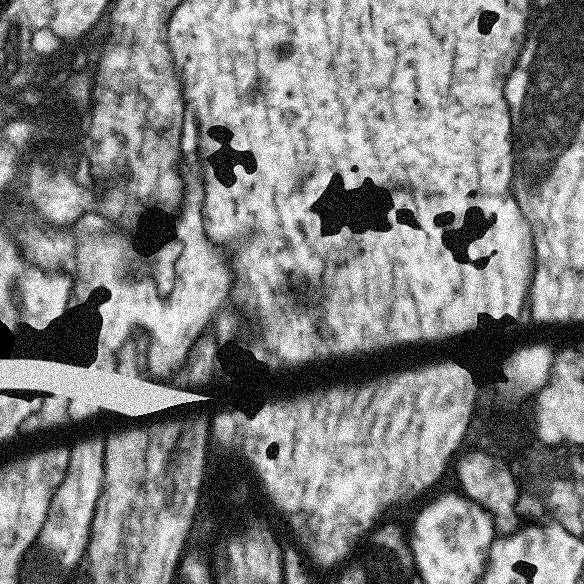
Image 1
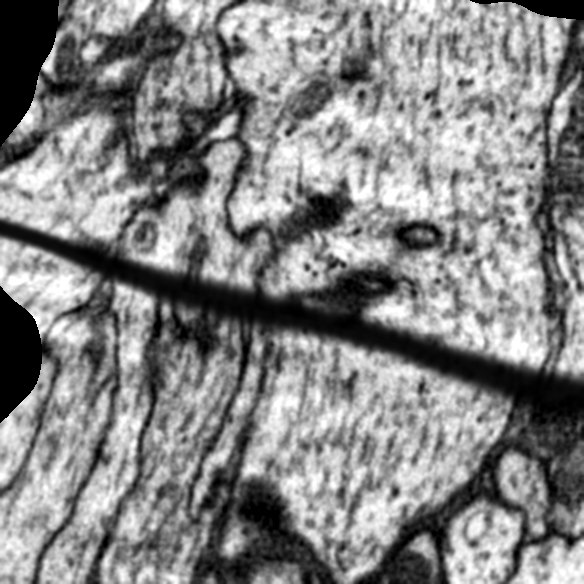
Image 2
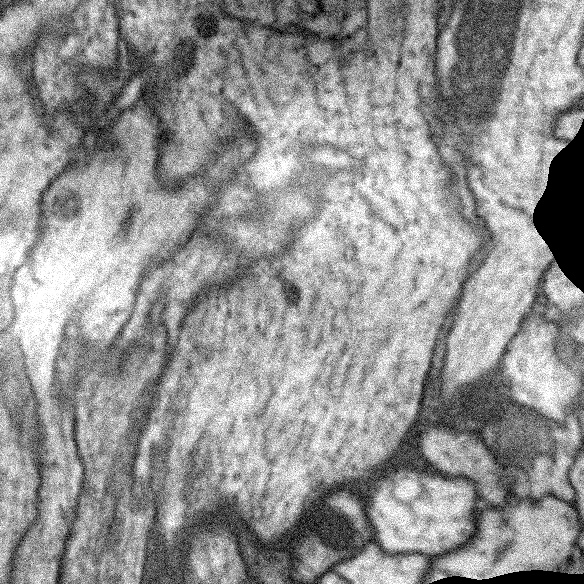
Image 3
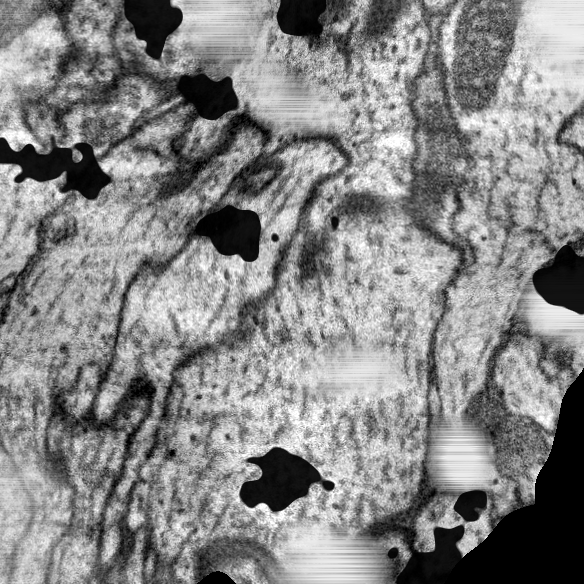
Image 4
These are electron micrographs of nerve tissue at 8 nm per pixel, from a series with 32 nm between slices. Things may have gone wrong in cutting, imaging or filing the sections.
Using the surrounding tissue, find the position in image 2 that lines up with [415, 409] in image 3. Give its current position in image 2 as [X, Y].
[503, 427]

